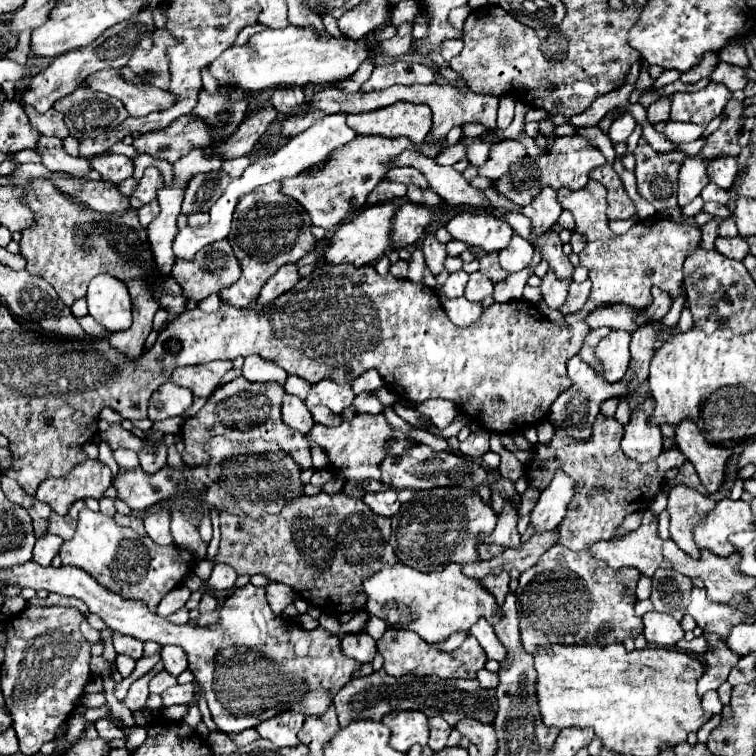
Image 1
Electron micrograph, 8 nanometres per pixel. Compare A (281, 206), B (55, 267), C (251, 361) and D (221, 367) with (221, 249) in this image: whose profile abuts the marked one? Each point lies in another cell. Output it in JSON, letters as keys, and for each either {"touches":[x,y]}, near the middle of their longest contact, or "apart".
{"A":{"touches":[239,266]},"B":{"touches":[180,285]},"C":"apart","D":"apart"}

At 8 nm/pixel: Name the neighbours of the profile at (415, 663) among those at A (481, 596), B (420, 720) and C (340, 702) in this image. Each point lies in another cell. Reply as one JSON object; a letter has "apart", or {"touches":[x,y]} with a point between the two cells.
{"A":{"touches":[417,634]},"B":"apart","C":{"touches":[427,675]}}

